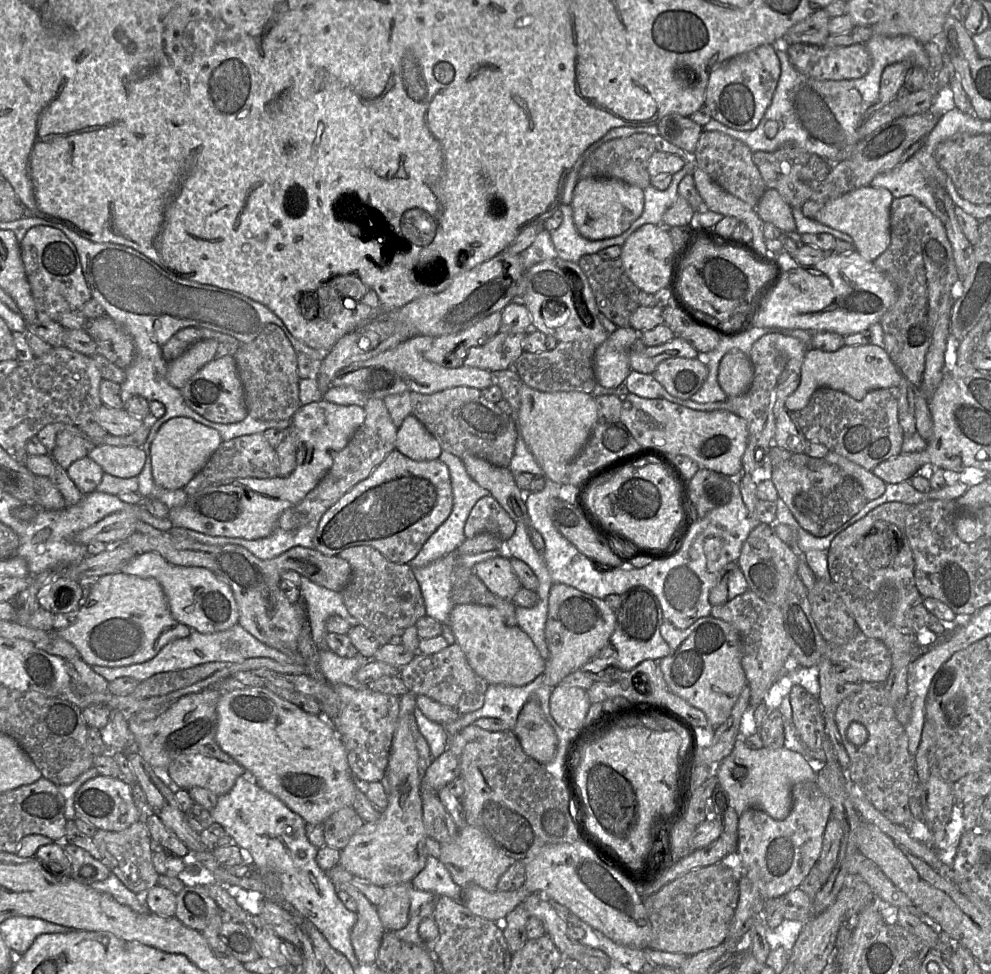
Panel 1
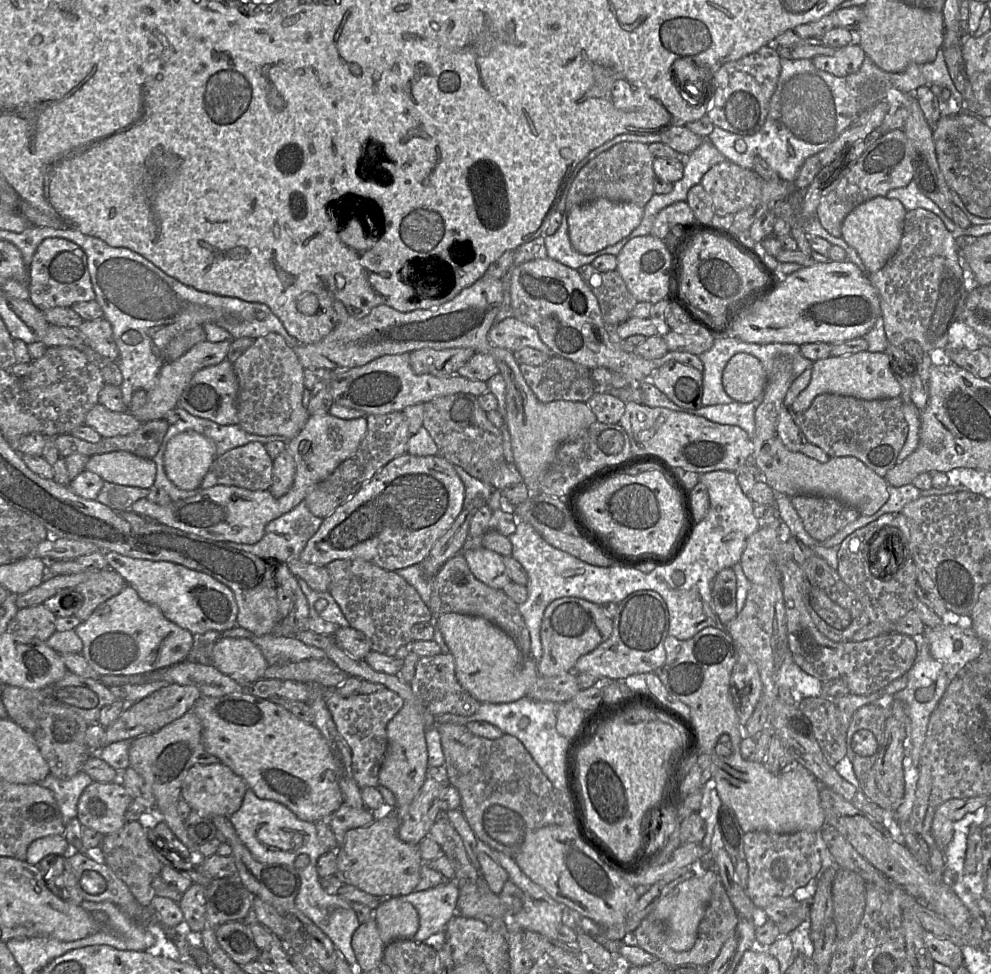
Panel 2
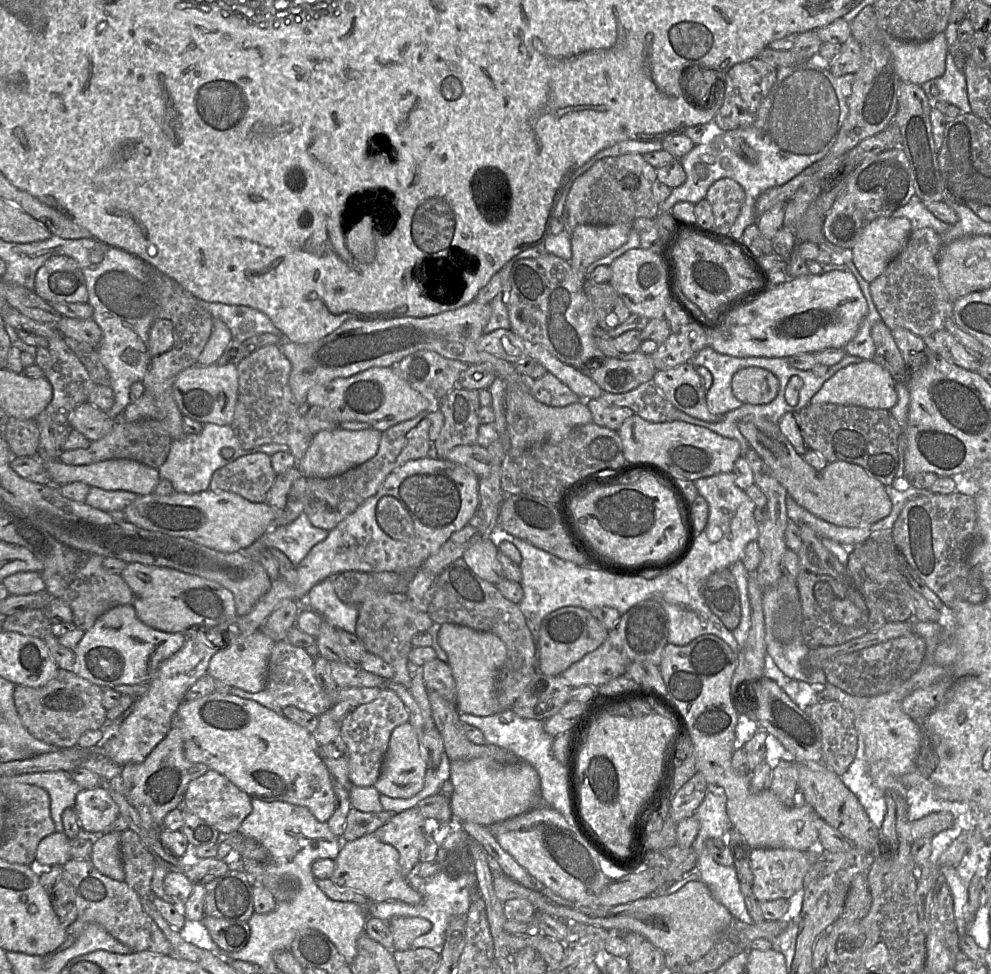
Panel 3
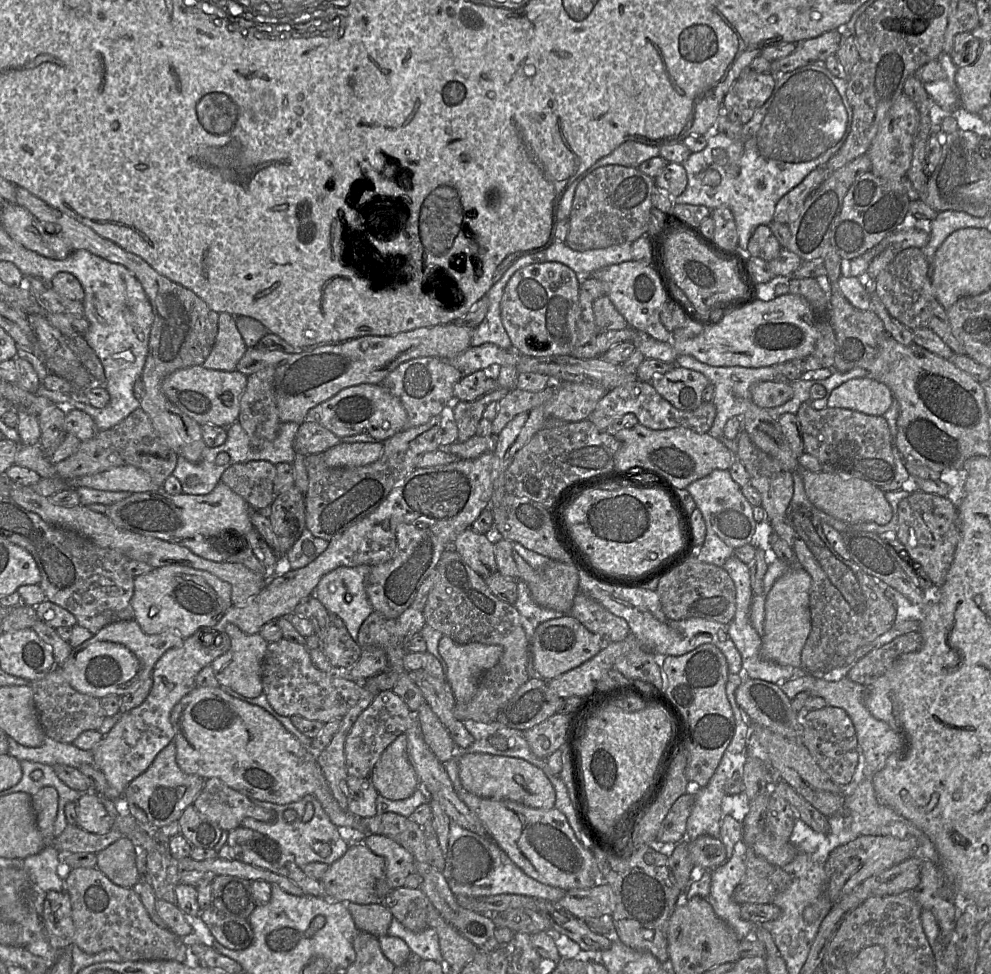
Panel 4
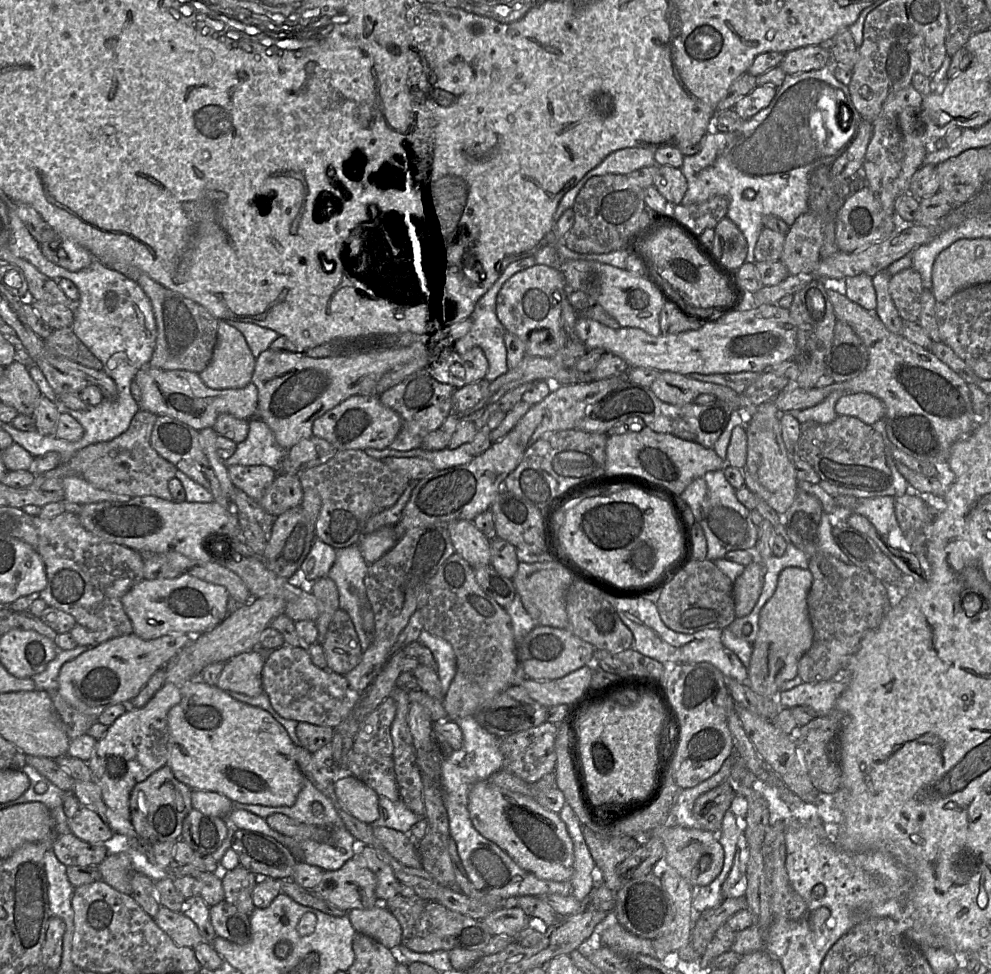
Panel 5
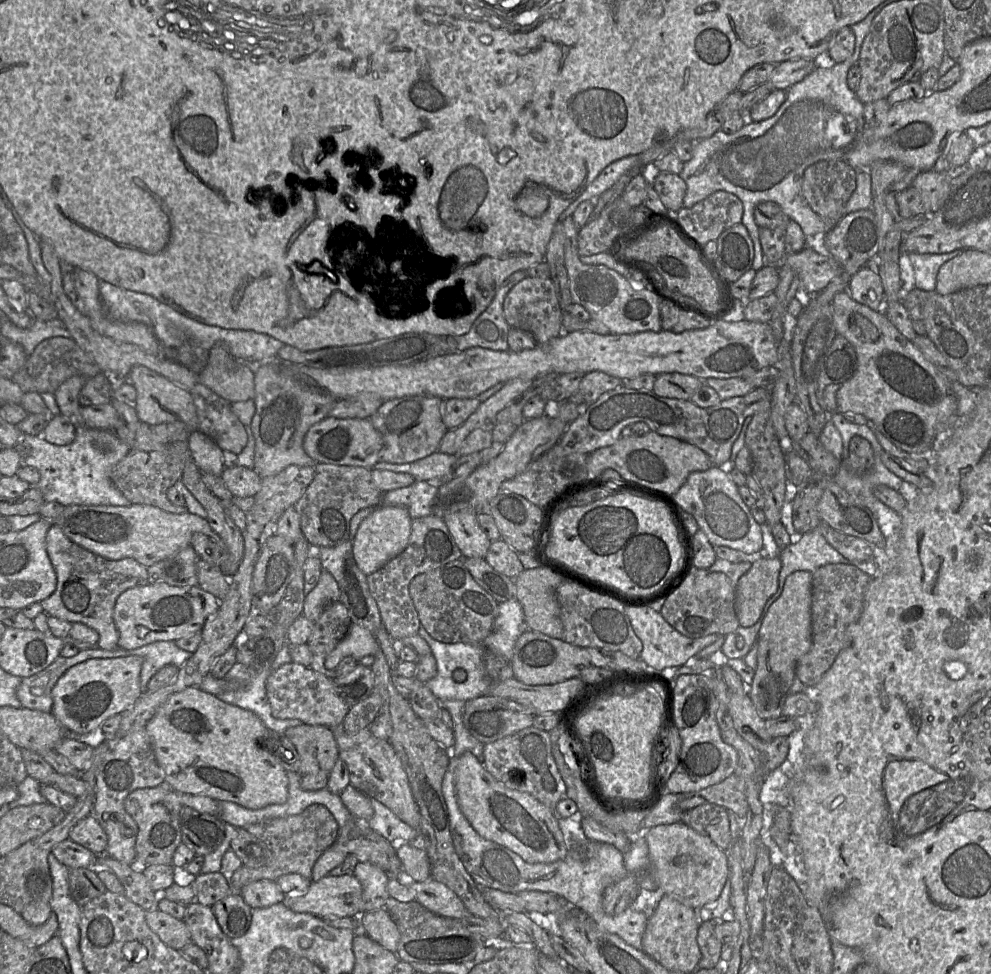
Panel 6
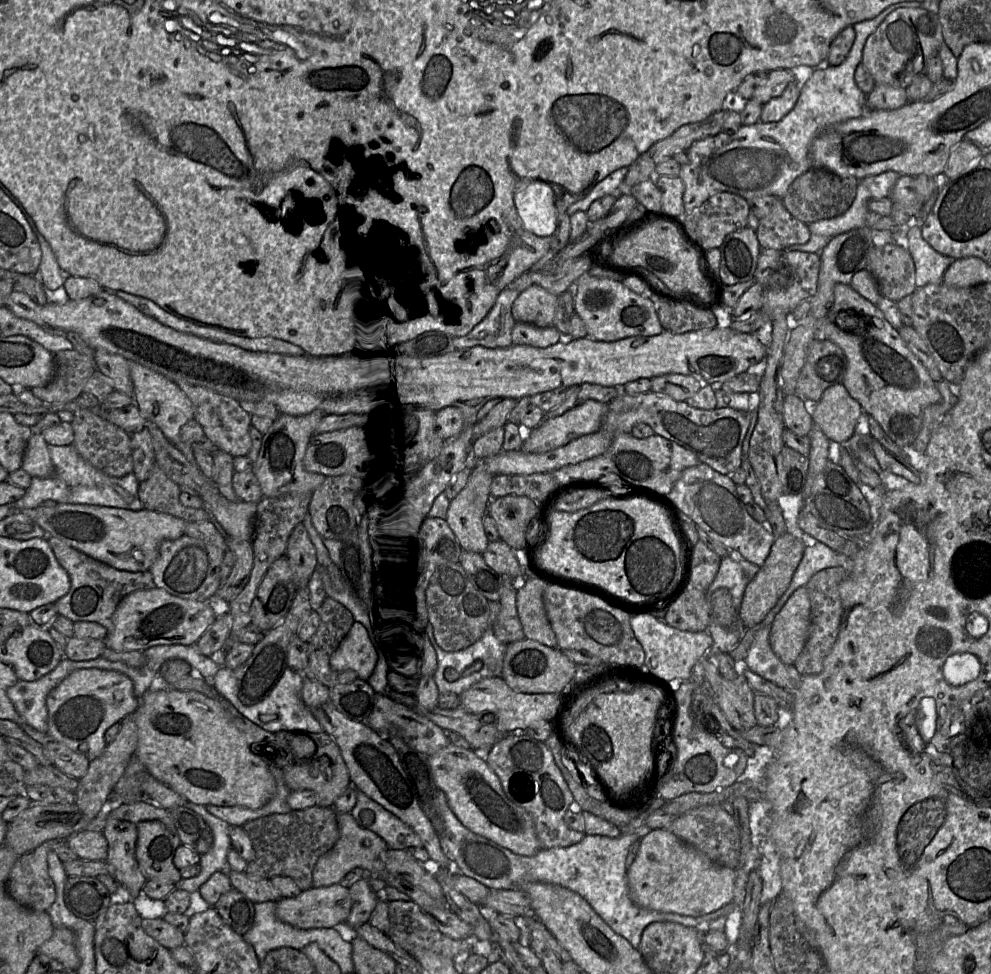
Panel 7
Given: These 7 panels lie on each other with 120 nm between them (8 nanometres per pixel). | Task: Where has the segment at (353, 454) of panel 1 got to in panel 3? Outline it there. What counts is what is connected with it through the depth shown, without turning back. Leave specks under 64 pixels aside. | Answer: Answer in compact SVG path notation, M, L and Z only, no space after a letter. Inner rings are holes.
M437 403L431 409L420 412L414 418L391 426L382 432L376 455L363 464L335 477L307 478L303 511L312 525L328 531L332 530L366 499L375 495L393 470L410 460L431 455L433 443L429 436L431 420L426 416L435 409L438 409Z

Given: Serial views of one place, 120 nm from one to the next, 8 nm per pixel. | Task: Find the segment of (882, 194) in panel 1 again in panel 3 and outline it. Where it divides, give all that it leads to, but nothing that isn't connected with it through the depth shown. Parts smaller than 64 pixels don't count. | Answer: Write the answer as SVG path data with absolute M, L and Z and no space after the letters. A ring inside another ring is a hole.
M905 217L870 222L851 249L853 262L863 279L871 283L880 276L888 263L904 250L910 234L911 224Z

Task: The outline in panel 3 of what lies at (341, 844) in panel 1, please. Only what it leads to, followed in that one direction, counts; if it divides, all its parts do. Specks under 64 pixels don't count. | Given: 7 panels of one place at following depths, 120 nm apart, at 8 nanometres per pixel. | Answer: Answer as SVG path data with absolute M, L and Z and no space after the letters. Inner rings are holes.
M351 807L346 818L343 838L352 841L364 835L374 833L379 827L386 825L396 814L393 811L362 812Z

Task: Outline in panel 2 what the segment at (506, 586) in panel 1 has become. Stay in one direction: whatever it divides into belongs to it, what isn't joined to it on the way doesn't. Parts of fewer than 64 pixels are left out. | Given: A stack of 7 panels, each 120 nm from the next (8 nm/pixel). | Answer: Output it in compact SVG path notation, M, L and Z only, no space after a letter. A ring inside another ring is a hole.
M484 547L461 551L460 554L467 561L473 575L487 586L503 590L506 585L511 583L500 554Z

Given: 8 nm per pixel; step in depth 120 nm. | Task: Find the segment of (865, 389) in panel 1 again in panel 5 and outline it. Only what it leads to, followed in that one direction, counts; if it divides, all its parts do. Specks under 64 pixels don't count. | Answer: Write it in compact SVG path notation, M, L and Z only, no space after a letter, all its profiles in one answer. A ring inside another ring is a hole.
M864 392L841 396L835 404L835 411L838 415L856 417L868 425L884 419L886 413L880 399Z

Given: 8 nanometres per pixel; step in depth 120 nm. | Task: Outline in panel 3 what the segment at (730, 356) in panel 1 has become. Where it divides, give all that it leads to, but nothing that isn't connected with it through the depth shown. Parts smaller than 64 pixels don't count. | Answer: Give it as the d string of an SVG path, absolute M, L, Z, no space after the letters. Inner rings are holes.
M750 366L733 374L731 389L734 397L742 404L768 404L778 394L779 381L770 371Z

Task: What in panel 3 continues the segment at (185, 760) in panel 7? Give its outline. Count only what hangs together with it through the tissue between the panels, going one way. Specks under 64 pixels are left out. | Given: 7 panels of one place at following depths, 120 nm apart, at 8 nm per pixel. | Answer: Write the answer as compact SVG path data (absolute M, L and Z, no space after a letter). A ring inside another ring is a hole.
M213 692L196 700L184 700L174 715L174 726L178 727L182 732L184 740L184 754L187 760L194 763L203 763L209 769L219 772L241 790L246 792L250 797L256 797L266 802L283 801L298 806L304 806L308 808L308 810L320 822L327 822L333 815L336 798L332 787L332 776L322 758L319 756L317 742L311 732L287 717L277 714L275 711L254 700L240 698L235 695Z

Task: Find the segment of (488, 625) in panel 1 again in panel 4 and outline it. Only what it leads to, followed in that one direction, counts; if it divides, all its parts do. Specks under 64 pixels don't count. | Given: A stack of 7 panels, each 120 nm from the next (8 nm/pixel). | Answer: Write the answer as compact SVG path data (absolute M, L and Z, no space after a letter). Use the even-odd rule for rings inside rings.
M443 635L438 643L446 662L446 680L457 703L468 703L474 696L480 677L500 660L503 649L482 643L457 644Z

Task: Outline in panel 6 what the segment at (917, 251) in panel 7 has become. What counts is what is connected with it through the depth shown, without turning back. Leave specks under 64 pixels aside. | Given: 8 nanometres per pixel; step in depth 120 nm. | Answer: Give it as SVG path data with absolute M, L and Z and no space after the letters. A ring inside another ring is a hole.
M962 250L948 253L908 253L908 257L914 269L915 288L933 292L936 289L936 278L939 268L946 261L954 258Z

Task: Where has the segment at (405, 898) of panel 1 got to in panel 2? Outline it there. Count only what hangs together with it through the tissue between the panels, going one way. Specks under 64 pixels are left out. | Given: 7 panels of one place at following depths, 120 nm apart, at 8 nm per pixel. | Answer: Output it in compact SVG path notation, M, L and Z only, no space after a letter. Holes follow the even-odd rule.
M399 896L382 899L374 918L385 946L395 940L411 939L419 929L417 910Z

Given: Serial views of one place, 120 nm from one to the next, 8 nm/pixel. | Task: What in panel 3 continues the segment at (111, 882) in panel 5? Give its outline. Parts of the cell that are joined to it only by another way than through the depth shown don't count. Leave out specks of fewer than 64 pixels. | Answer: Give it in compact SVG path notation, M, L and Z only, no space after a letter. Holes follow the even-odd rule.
M121 832L103 834L93 845L90 861L99 872L117 880L125 880L120 850Z

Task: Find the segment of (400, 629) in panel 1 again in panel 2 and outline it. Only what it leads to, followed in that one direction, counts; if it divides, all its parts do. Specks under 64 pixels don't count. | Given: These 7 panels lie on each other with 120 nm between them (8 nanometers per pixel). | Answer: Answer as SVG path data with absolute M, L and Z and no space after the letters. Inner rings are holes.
M362 559L336 560L328 566L331 577L330 593L341 607L350 627L362 632L372 643L373 651L389 656L405 658L414 642L412 628L423 622L431 622L434 614L417 590L396 571L385 570Z

